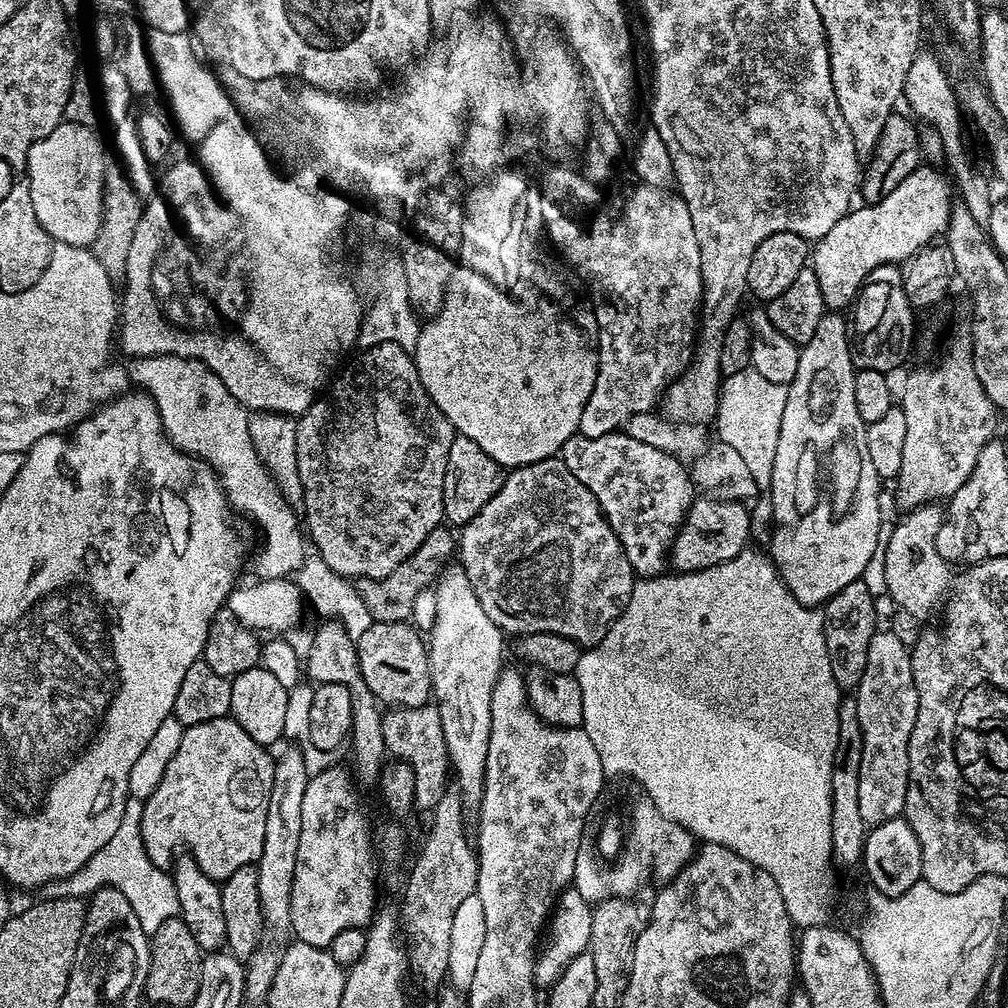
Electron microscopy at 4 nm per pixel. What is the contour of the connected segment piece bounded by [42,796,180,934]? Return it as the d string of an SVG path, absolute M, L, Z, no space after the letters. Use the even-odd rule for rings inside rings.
M129 796L122 822L118 822L118 830L114 830L110 842L106 842L106 846L102 846L102 850L98 850L72 876L67 876L64 880L51 880L49 884L43 885L43 899L53 900L63 896L85 899L91 897L95 889L105 886L117 888L122 890L126 902L130 902L138 922L142 922L142 930L149 934L156 932L162 922L179 916L178 890L172 881L172 873L156 865L142 842L140 827L143 809L143 800Z

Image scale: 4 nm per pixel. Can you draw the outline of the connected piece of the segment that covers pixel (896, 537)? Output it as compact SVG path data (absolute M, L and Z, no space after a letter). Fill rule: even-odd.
M933 502L905 511L901 516L904 517L900 521L895 521L886 550L887 595L906 615L924 620L936 607L939 609L945 603L954 584L953 565L938 554L936 545L938 530L944 524L946 512L939 503Z

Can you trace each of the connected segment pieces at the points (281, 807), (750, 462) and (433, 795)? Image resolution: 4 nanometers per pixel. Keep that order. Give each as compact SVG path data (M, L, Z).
M296 746L288 747L290 748L281 756L275 757L274 786L270 786L270 802L266 806L266 838L262 838L262 854L255 863L258 898L261 899L266 944L269 944L269 948L260 946L246 961L244 995L249 1001L267 1001L274 974L278 974L281 945L289 939L292 931L290 890L294 886L294 862L298 862L298 842L302 839L302 798L306 798L310 775L304 765L301 749Z
M754 367L723 377L720 385L720 402L714 417L714 425L716 424L716 430L720 434L719 441L738 450L750 470L750 475L754 477L757 493L760 494L772 491L774 454L778 454L782 414L786 411L787 401L787 387L762 378L762 374L758 374Z
M431 703L413 708L389 707L382 715L382 738L387 755L397 756L395 759L412 771L415 807L421 808L424 814L431 813L438 802L442 802L442 794L450 786L450 765L439 708Z

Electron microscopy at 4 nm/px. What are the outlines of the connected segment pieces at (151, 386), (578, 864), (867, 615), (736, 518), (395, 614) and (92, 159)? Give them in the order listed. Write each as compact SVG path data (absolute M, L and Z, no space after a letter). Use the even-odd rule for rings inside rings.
M145 356L145 360L136 358L131 361L130 376L156 403L168 441L178 451L209 464L229 505L237 513L245 512L260 527L264 549L256 556L256 576L260 580L291 577L299 568L305 567L306 536L297 509L288 504L255 452L248 429L249 409L237 402L222 378L215 376L201 360L188 360L184 356Z
M653 804L649 808L644 808L644 812L636 812L636 817L632 820L636 824L636 832L632 832L632 836L640 836L640 842L638 842L640 854L638 854L638 848L636 848L636 852L632 850L632 854L628 850L623 857L623 864L610 873L604 874L595 873L594 852L591 847L581 847L578 858L574 862L571 887L576 888L578 894L582 894L582 898L586 898L588 903L593 906L601 904L603 900L613 900L615 896L635 897L637 895L635 892L651 876L660 880L659 882L673 880L692 861L692 857L698 851L697 837L678 822L666 818ZM626 855L630 858L626 858Z
M863 580L850 582L838 594L823 605L826 650L830 654L830 670L834 670L834 682L842 690L854 690L862 682L866 670L866 654L870 654L870 638L878 631L876 624L877 597L872 596Z
M698 498L693 501L675 540L672 541L670 564L677 573L701 572L710 566L730 562L749 547L752 516L743 503L719 498Z
M441 526L430 533L428 540L422 546L418 546L418 550L406 562L402 562L402 566L398 566L398 570L394 570L394 574L390 574L384 580L355 581L355 588L362 601L365 602L366 609L372 615L373 621L378 624L385 624L386 622L403 624L411 621L413 619L411 617L412 607L415 606L416 599L427 588L429 591L435 585L445 568L453 563L457 552L458 540L453 529L448 526Z
M61 121L46 138L40 139L30 148L25 164L28 193L41 228L53 241L75 248L86 248L95 243L104 217L104 172L108 160L105 147L103 150L96 134L97 131L91 126Z

